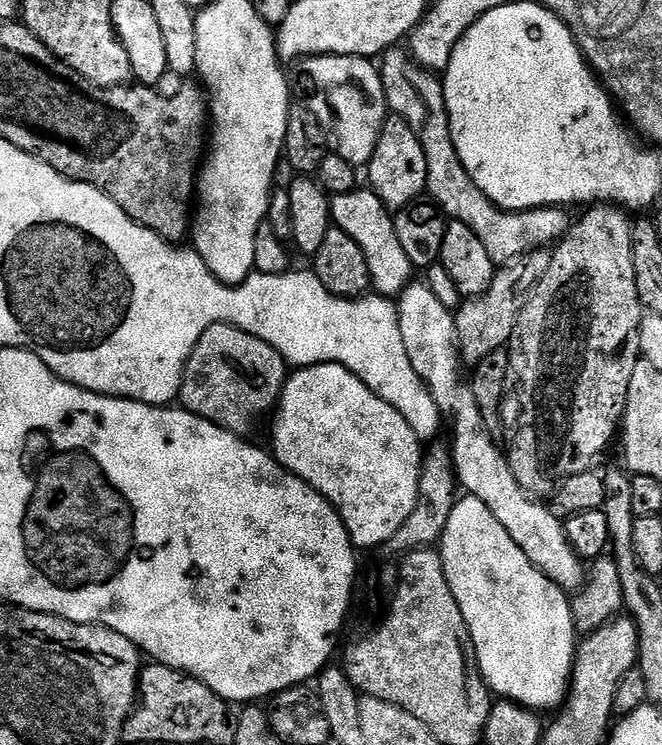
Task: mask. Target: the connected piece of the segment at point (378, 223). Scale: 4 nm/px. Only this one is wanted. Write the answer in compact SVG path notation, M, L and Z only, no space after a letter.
M357 190L350 194L331 197L332 202L332 222L337 228L341 228L358 246L362 248L362 254L366 254L366 266L370 266L370 278L372 279L372 288L379 295L385 298L399 298L409 284L414 280L414 269L410 258L406 258L406 250L402 250L402 242L398 242L396 233L396 222L393 213L377 198L376 193L371 190Z

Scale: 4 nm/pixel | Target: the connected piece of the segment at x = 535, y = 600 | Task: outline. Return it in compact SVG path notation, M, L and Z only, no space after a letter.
M476 496L457 499L450 522L446 522L446 530L440 535L438 551L446 570L446 582L450 582L450 590L454 590L458 610L462 610L468 627L467 639L471 651L472 648L476 651L474 664L480 669L484 683L497 697L512 700L524 708L559 709L570 692L578 643L569 593L532 565L530 558L518 550L518 542L506 534L506 526L502 526L502 522L486 510L486 502Z

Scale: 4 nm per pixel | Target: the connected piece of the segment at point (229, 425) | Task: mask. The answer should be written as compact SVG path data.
M215 324L198 338L186 362L178 400L187 412L206 418L236 436L247 437L256 423L279 404L289 375L289 365L274 346L233 324Z

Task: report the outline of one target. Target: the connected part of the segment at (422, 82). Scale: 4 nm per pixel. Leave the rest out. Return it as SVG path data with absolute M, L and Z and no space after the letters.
M397 46L383 53L384 64L381 63L379 69L384 83L384 93L388 99L389 109L395 115L401 116L414 130L414 134L418 134L418 142L422 142L422 154L426 154L426 174L428 175L426 192L443 210L445 217L449 221L462 222L470 230L474 230L474 234L478 234L482 246L486 246L490 258L498 266L507 266L513 260L519 260L520 257L528 255L529 252L547 249L563 240L570 229L570 219L568 220L567 214L564 213L567 211L563 207L549 206L532 208L528 212L505 212L503 208L498 208L494 202L490 202L490 198L486 198L486 194L482 194L482 190L478 190L478 186L474 186L470 174L466 174L466 166L462 166L462 162L458 158L458 150L454 146L454 138L450 134L450 122L441 77L421 67L405 49L405 53L402 49L403 47Z

